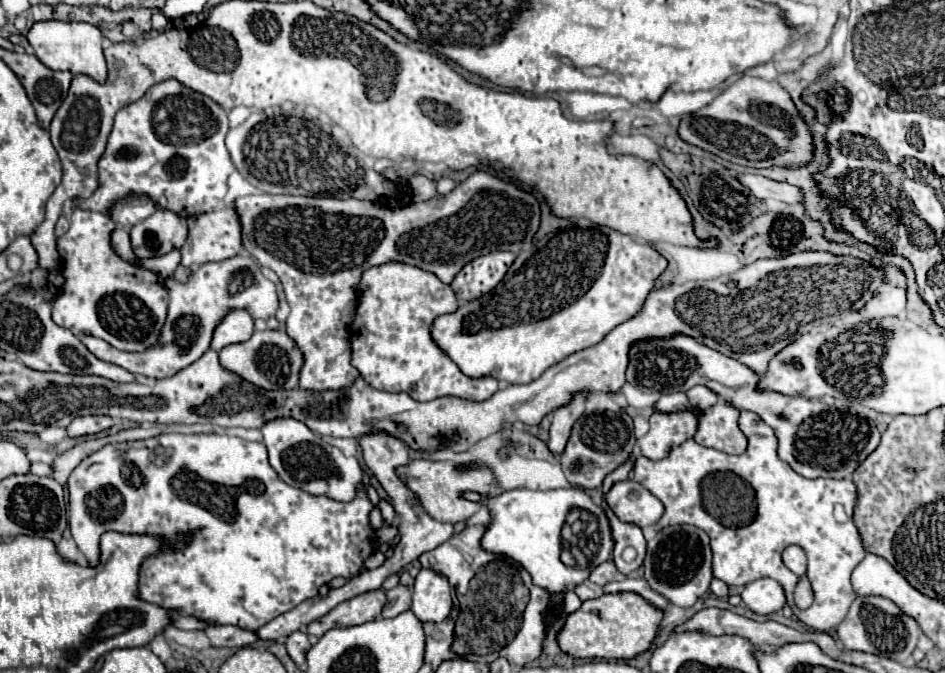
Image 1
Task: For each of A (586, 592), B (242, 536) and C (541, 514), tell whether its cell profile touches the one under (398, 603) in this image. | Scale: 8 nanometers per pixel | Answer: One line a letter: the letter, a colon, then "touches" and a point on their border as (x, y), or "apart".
A: apart
B: apart
C: apart

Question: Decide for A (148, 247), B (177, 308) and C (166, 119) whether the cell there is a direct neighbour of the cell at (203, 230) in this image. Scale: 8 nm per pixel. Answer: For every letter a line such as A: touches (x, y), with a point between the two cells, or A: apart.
A: touches (187, 232)
B: touches (222, 260)
C: touches (206, 212)

